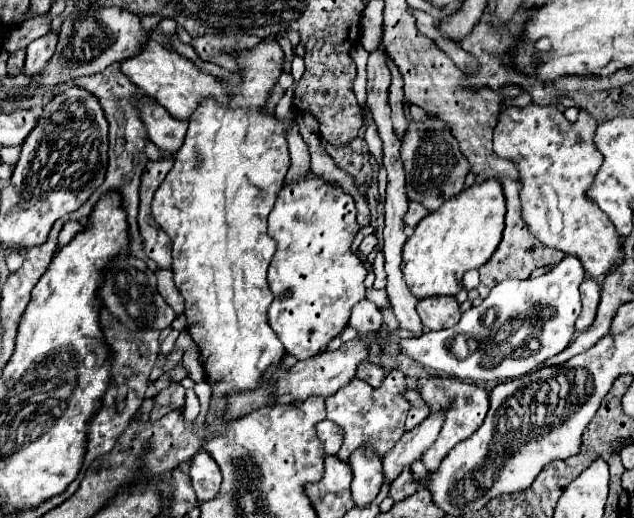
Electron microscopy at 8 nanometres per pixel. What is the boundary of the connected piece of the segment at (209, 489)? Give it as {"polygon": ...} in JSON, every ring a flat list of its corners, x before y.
{"polygon":[[204,449,192,457,188,475,192,477,192,485,198,501,208,501,218,493,222,475,218,463]]}

